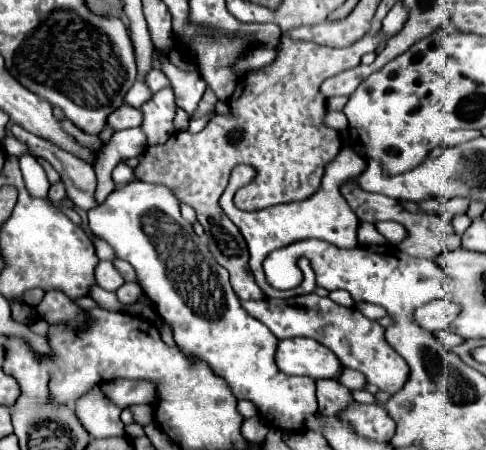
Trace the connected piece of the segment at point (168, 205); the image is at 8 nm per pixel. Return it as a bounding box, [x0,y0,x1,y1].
[88,182,318,434]

